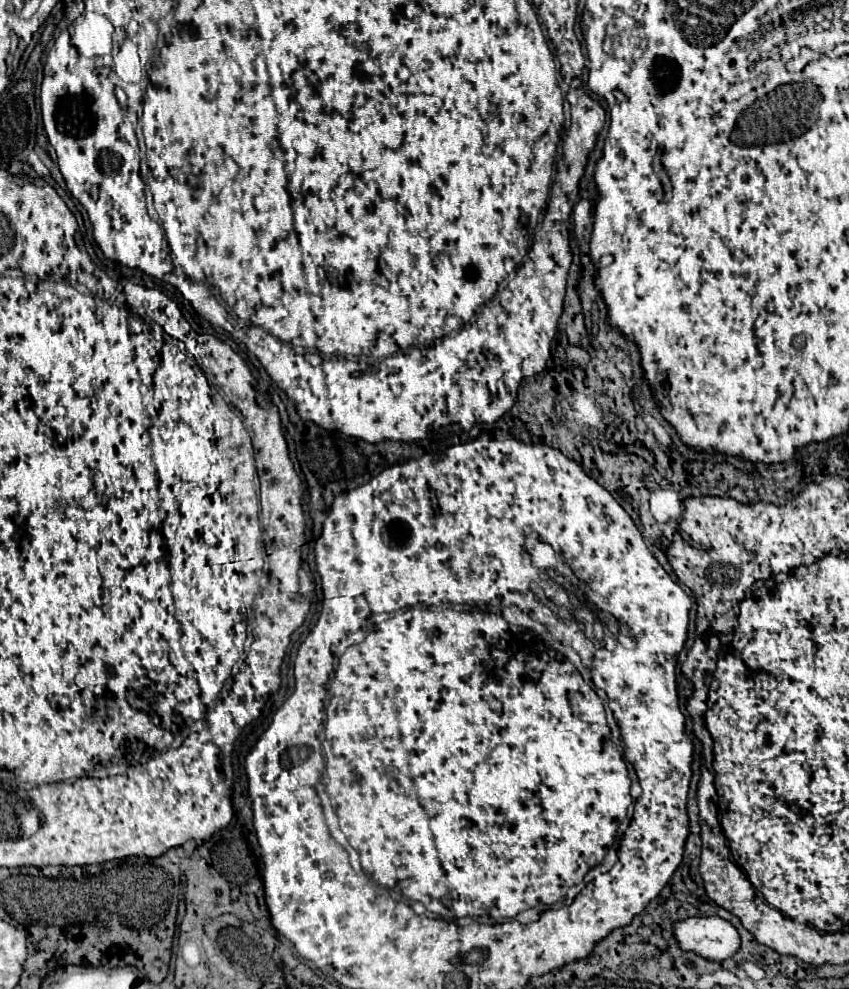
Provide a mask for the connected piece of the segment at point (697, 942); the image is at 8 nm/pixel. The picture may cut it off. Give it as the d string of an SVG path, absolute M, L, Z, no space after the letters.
M709 916L709 920L693 922L691 948L683 952L693 952L707 960L721 962L731 958L737 950L739 950L737 928L719 916Z

